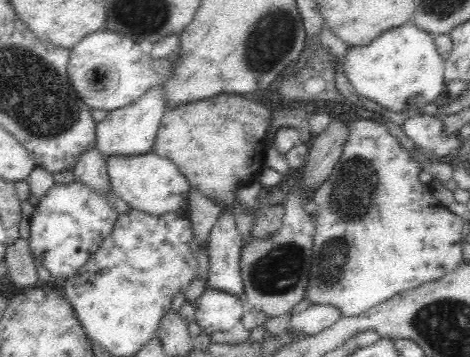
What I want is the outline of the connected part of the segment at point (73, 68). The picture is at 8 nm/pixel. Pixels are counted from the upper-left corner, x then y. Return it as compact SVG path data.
M101 29L70 48L67 75L72 88L88 108L109 113L136 102L150 86L163 82L163 78L153 71L152 59L132 38Z

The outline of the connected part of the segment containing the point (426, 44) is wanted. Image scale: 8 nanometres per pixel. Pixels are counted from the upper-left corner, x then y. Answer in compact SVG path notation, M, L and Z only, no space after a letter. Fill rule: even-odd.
M413 22L390 28L369 45L349 47L343 62L346 76L360 96L394 112L410 112L412 108L430 104L442 94L445 79L445 61L433 37Z

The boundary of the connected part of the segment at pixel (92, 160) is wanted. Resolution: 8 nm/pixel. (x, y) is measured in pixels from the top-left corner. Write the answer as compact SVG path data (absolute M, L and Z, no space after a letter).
M94 146L86 148L74 162L72 168L75 180L93 188L98 194L111 190L110 179L106 170L105 156Z

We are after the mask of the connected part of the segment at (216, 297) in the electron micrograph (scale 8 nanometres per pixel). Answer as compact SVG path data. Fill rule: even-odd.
M206 288L195 301L195 321L202 333L212 335L219 331L229 332L246 311L247 304L235 294Z

